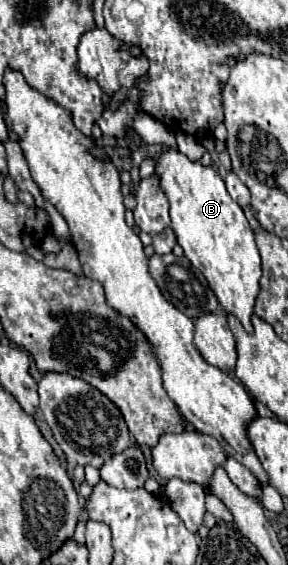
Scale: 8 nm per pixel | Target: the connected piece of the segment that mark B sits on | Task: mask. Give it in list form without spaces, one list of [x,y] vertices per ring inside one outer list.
[[[176,149],[164,151],[156,163],[160,185],[170,201],[172,231],[188,261],[202,271],[210,289],[218,297],[222,309],[242,323],[246,333],[252,333],[254,301],[260,293],[262,265],[254,233],[240,205],[228,195],[218,171],[190,161]]]

